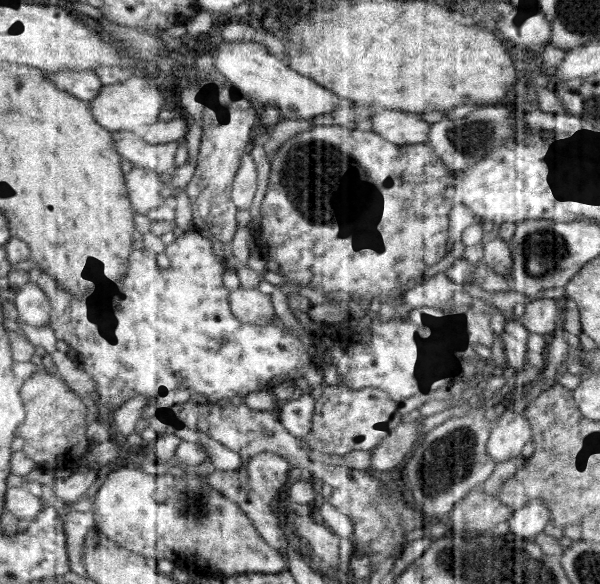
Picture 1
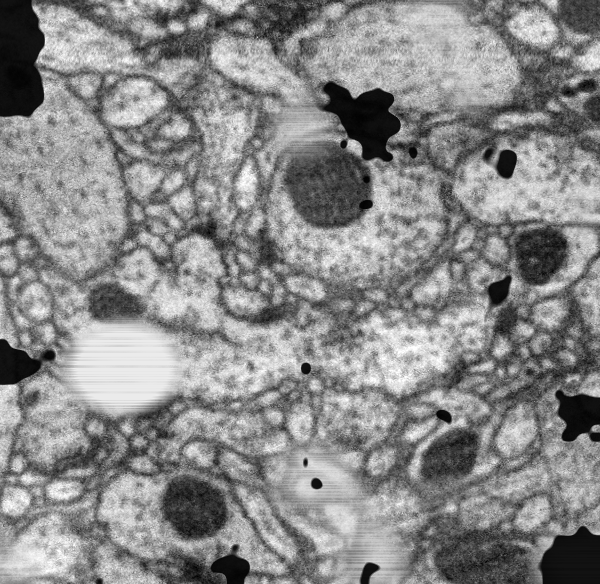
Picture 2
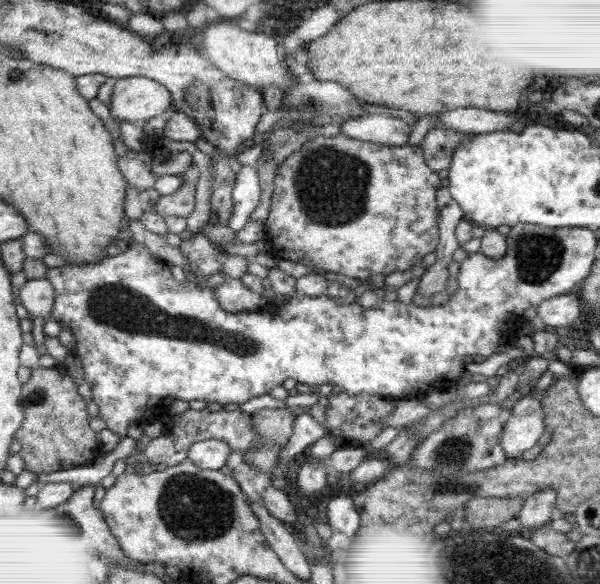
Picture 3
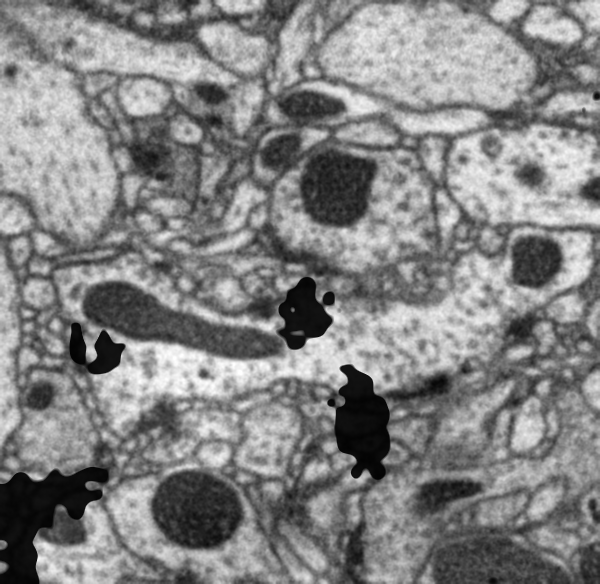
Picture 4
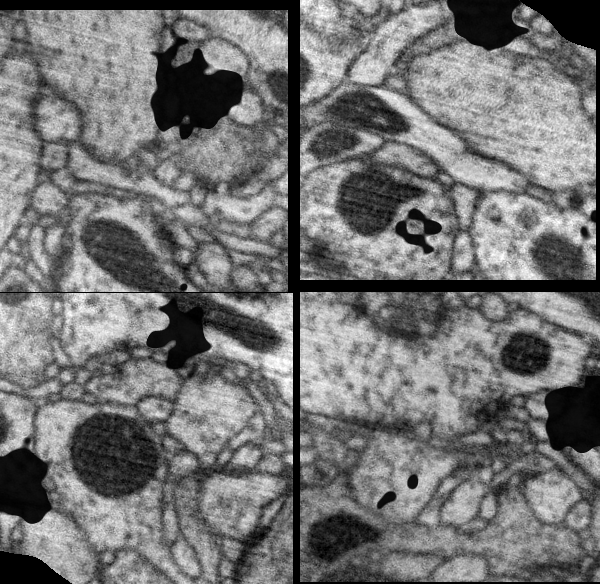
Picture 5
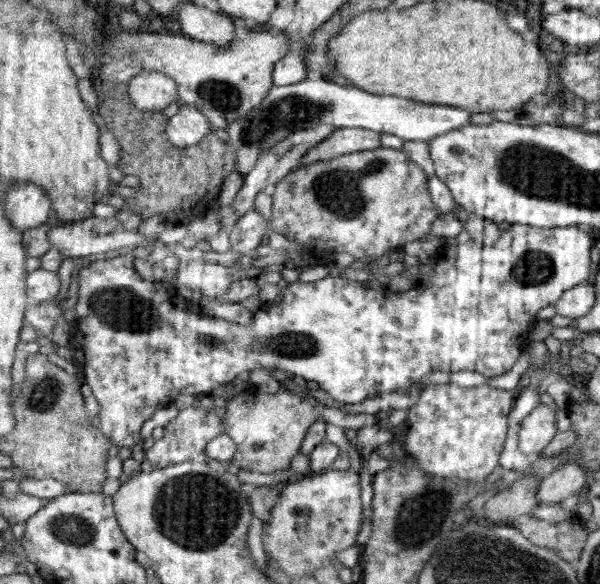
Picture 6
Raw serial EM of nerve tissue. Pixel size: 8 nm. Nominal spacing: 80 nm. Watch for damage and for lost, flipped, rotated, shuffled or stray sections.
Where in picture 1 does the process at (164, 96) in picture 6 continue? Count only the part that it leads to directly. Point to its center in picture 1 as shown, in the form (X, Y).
(124, 106)

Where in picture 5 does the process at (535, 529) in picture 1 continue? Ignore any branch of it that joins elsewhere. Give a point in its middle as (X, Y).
(467, 569)

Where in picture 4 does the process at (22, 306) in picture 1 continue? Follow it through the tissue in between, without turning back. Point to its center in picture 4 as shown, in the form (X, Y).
(40, 294)

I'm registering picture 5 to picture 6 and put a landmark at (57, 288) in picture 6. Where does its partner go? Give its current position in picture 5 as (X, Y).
(65, 206)

